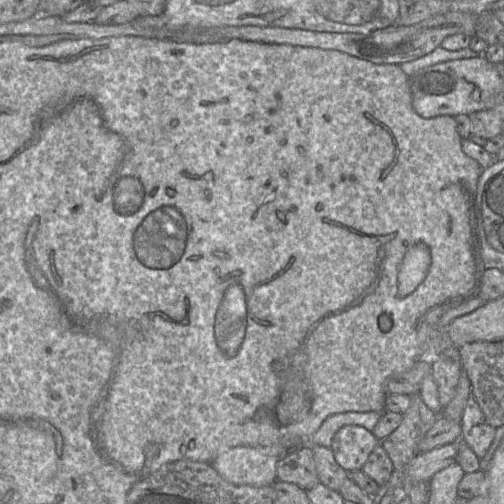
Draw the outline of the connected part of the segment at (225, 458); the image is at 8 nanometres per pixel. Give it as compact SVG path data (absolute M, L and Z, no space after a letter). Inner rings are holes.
M236 446L218 455L211 465L231 484L264 487L277 480L279 459L277 455L265 455L252 447Z

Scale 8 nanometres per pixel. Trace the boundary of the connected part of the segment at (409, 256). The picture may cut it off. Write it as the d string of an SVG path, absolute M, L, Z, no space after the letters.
M418 243L405 253L397 277L397 295L400 298L412 294L425 279L431 264L429 248Z

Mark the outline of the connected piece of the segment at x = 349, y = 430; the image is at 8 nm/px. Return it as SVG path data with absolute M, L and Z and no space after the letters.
M346 425L334 435L330 449L337 464L346 472L361 470L380 441L364 427Z

